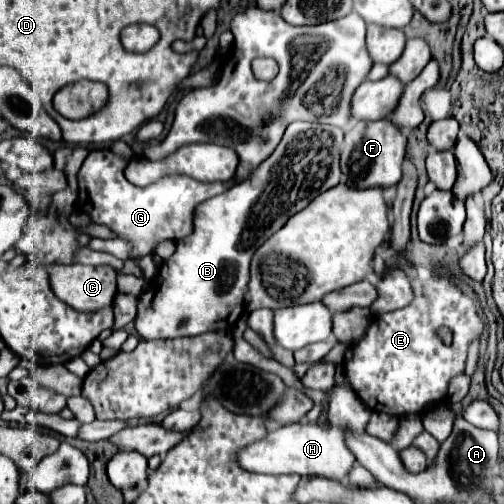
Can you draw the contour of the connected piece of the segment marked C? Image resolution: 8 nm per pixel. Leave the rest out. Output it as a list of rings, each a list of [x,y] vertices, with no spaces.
[[[50,265],[52,291],[76,311],[98,311],[116,297],[116,271],[112,267]]]

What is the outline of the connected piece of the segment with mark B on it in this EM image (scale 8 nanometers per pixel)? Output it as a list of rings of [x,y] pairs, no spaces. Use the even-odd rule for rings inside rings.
[[[294,121],[288,125],[280,145],[274,153],[242,183],[234,185],[220,197],[212,197],[196,207],[194,213],[194,233],[176,243],[176,253],[162,263],[156,279],[138,297],[136,329],[142,339],[174,339],[174,337],[194,337],[206,331],[226,331],[236,325],[242,315],[244,293],[248,289],[248,267],[254,251],[284,223],[310,205],[320,193],[336,187],[340,183],[340,149],[344,133],[332,125]]]

